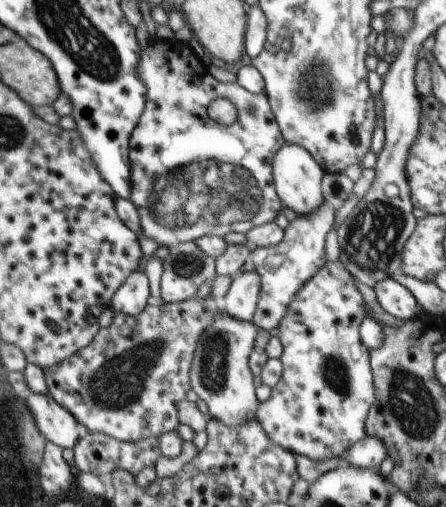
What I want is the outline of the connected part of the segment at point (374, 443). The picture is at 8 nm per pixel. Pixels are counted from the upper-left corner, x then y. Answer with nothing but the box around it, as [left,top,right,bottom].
[344,436,388,470]

